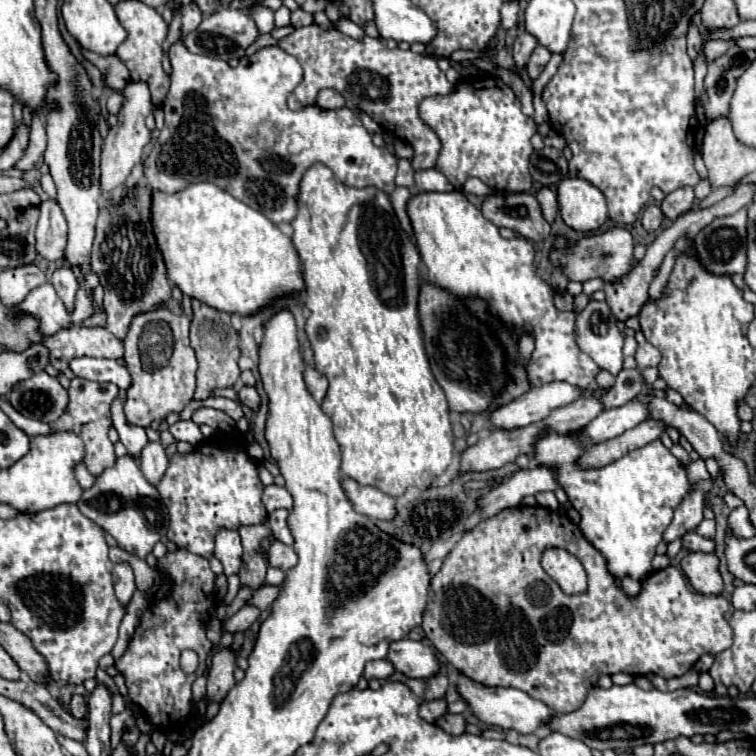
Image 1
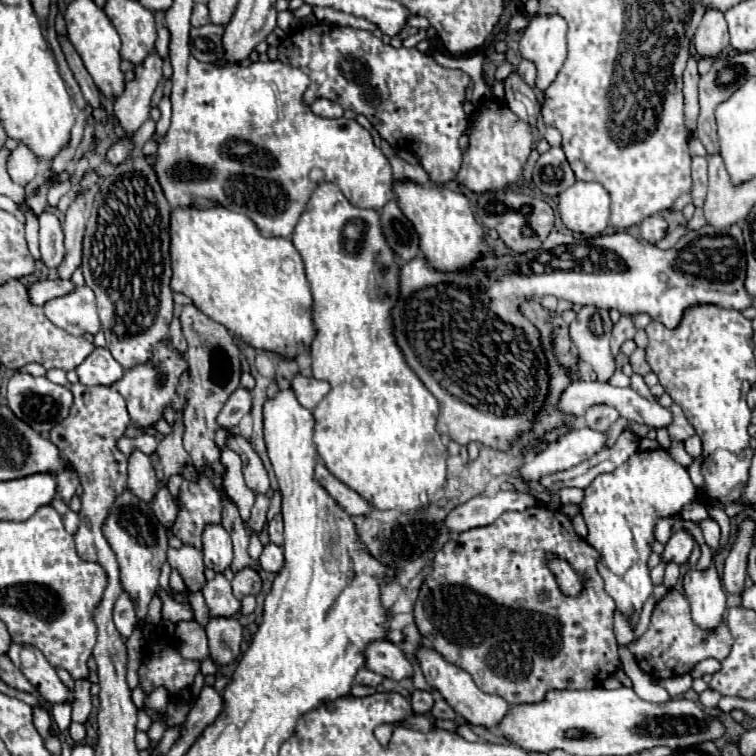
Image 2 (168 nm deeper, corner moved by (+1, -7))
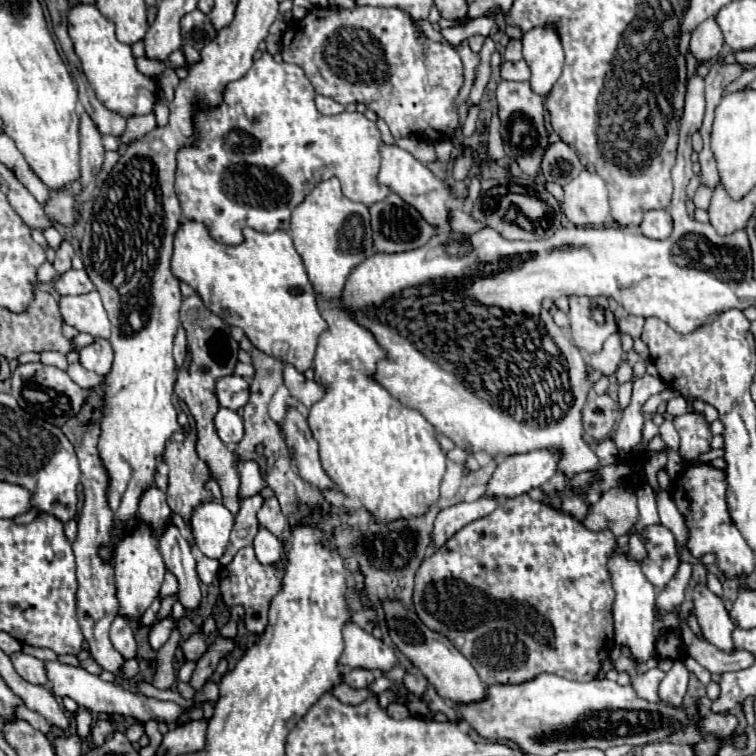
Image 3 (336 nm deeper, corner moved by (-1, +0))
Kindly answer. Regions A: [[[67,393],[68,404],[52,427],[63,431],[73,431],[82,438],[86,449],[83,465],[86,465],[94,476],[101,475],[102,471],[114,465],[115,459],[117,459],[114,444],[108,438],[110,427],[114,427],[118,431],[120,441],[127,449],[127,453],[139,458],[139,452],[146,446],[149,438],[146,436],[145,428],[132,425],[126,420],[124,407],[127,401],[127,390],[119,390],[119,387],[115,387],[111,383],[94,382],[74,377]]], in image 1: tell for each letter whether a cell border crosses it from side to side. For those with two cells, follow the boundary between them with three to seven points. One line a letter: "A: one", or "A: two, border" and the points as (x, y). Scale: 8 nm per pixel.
A: two, border (119, 390), (113, 397), (109, 407), (113, 426)

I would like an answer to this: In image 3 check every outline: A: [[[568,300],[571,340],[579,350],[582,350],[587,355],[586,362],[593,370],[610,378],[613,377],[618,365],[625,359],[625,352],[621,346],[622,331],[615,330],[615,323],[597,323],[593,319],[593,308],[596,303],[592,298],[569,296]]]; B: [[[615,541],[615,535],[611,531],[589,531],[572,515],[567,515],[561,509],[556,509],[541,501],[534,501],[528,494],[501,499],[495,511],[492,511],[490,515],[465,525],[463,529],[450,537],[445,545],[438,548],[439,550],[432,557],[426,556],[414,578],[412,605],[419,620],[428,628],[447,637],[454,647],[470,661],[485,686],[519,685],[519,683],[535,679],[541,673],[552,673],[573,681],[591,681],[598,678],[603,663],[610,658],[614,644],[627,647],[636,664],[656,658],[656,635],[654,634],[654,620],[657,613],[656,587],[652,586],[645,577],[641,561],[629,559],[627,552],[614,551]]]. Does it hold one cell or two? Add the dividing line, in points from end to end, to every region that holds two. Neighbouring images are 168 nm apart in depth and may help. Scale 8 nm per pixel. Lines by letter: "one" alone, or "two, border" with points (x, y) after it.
A: two, border (616, 330), (604, 341), (599, 350), (587, 355)
B: two, border (613, 549), (606, 560), (606, 569), (614, 593), (611, 607), (614, 643)

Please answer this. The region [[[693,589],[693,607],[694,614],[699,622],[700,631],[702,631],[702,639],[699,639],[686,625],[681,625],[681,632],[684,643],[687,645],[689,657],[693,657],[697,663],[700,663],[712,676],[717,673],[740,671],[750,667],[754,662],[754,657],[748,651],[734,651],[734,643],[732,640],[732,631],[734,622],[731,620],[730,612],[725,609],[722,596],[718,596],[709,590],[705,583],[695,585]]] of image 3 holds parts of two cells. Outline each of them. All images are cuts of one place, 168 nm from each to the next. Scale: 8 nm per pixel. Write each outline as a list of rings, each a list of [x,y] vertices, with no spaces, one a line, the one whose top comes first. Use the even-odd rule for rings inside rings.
[[[705,583],[695,585],[693,589],[694,614],[699,622],[702,638],[712,646],[730,654],[734,652],[732,631],[734,622],[730,612],[725,609],[722,596],[709,590]]]
[[[681,625],[681,632],[684,643],[687,645],[689,657],[693,657],[712,676],[717,673],[740,671],[750,667],[754,662],[754,657],[748,651],[734,651],[730,654],[717,649],[708,643],[704,638],[699,639],[686,625]]]

